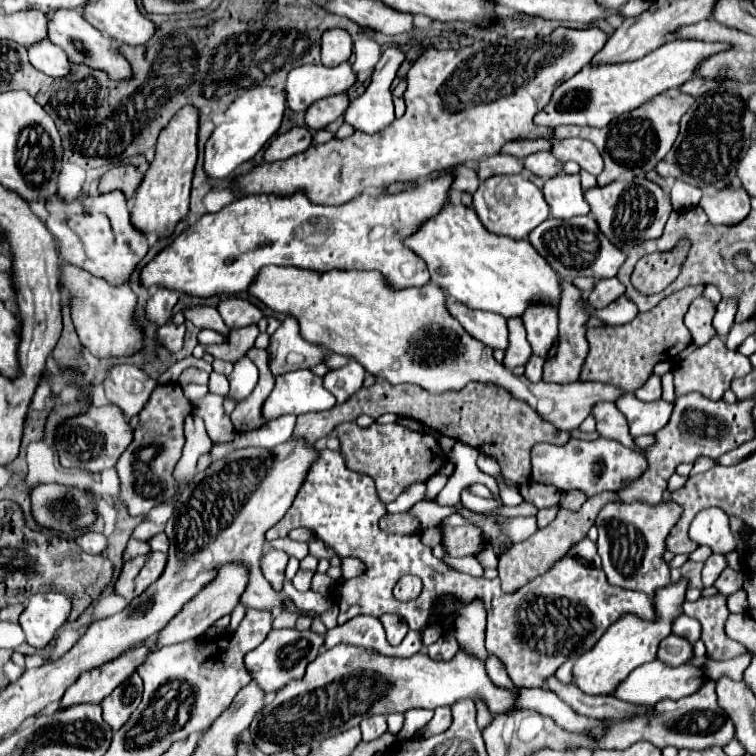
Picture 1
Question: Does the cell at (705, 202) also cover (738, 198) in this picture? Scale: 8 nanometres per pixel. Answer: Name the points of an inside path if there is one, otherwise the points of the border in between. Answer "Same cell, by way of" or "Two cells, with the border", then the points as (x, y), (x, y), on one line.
Same cell, by way of (721, 197)

